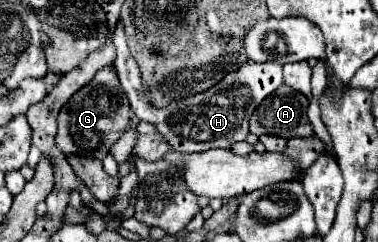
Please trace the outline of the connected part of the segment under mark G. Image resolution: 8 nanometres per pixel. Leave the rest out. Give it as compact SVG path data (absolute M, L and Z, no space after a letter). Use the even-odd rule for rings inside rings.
M106 66L62 106L58 114L56 146L60 146L64 154L80 154L102 160L110 152L112 144L130 128L130 122L132 110L128 106L128 98L120 88L114 66Z

